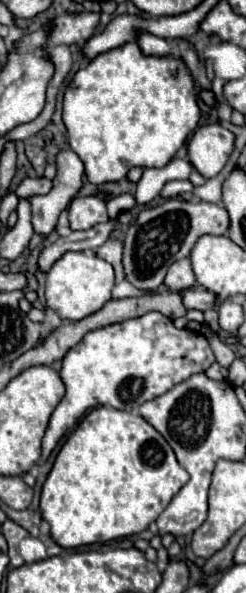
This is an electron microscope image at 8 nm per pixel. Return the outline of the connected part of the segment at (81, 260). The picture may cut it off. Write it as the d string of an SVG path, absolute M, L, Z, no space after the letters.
M66 252L48 272L46 304L62 320L82 320L98 312L110 300L112 286L114 286L114 270L106 260L86 252Z

